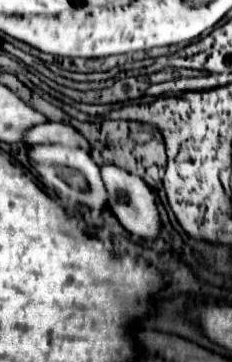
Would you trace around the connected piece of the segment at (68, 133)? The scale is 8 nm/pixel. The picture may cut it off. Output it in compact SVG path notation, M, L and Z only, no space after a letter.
M46 121L42 125L26 129L22 143L26 147L42 145L42 143L60 143L60 145L72 145L72 147L88 149L88 141L76 129L72 129L70 125L52 123L52 121Z

